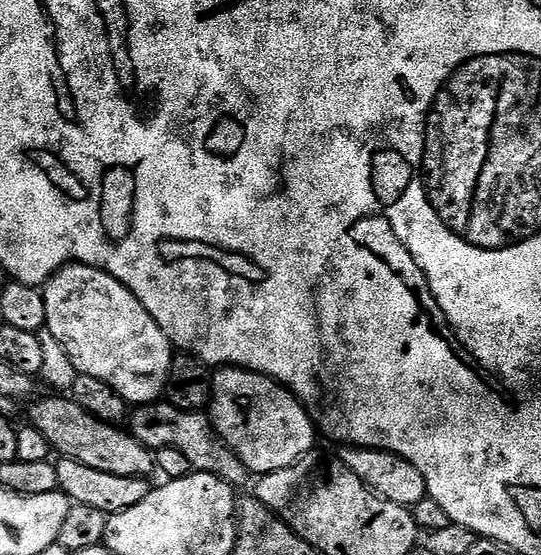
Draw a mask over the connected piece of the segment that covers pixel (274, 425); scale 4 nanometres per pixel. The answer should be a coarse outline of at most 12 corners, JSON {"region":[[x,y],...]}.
{"region":[[214,372],[209,418],[255,477],[317,447],[276,379]]}

